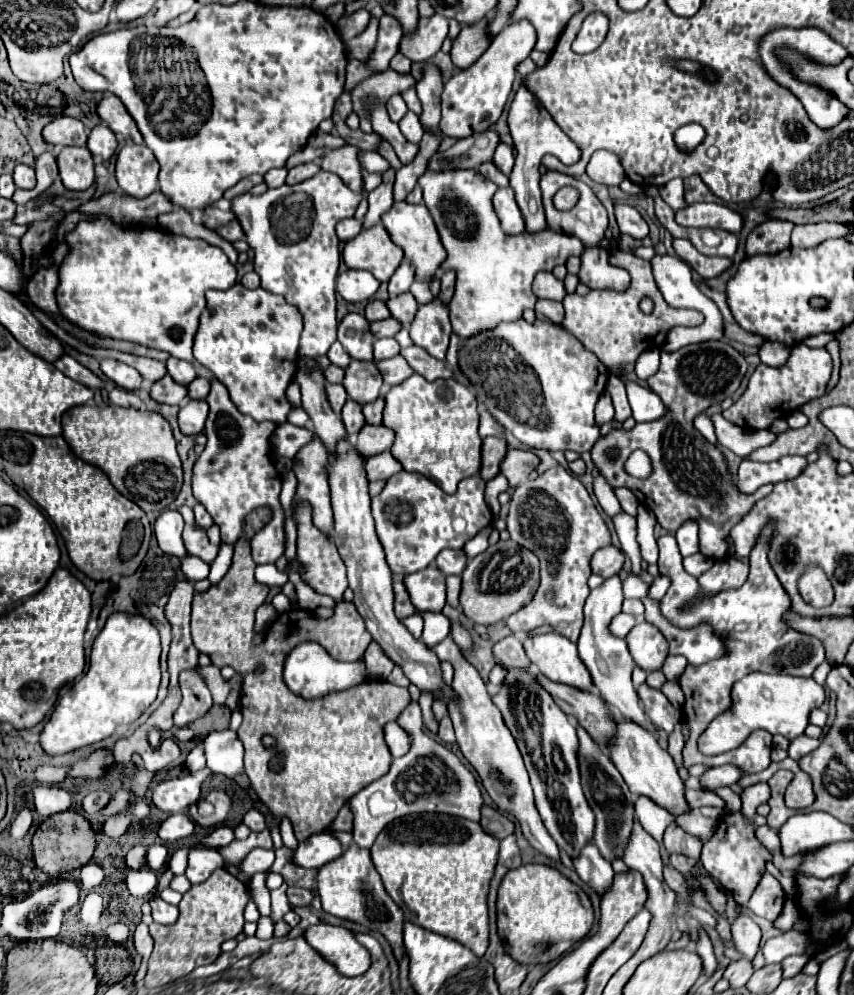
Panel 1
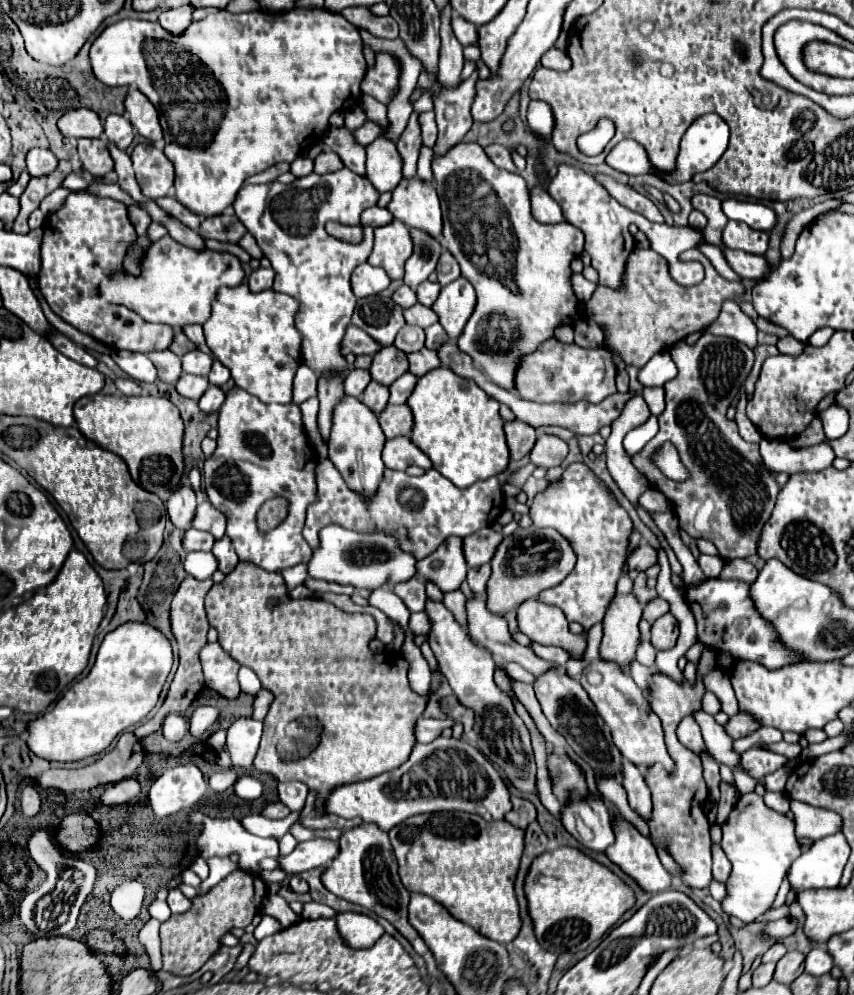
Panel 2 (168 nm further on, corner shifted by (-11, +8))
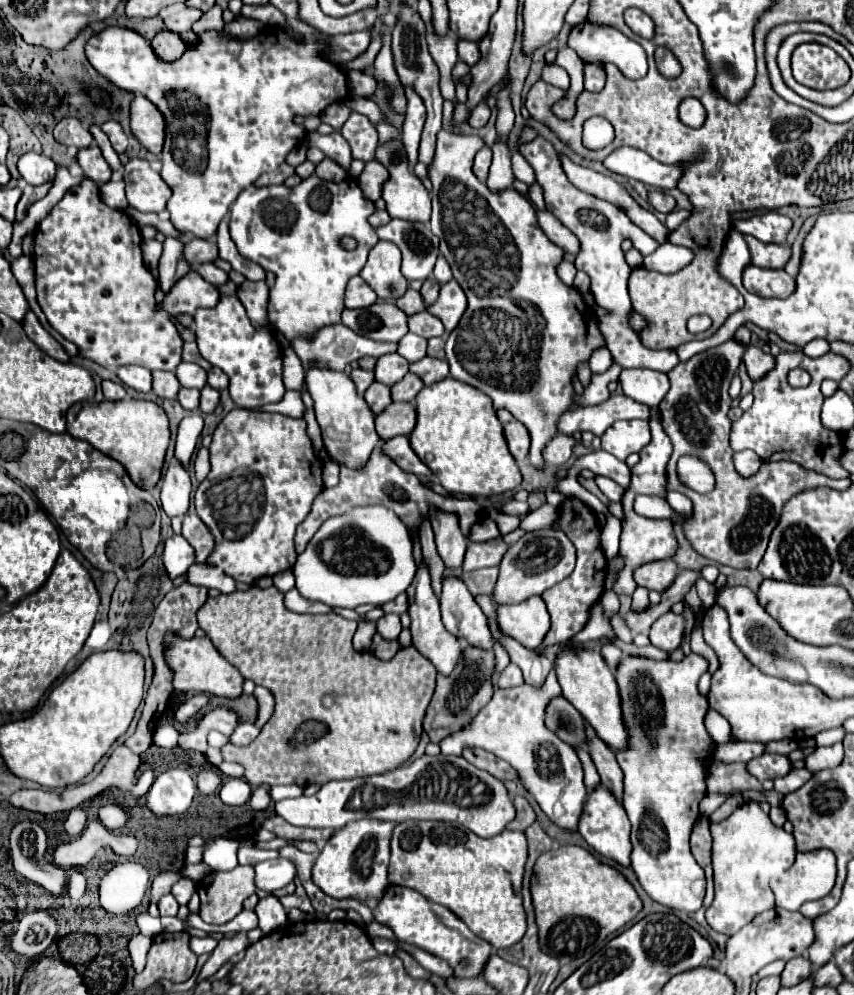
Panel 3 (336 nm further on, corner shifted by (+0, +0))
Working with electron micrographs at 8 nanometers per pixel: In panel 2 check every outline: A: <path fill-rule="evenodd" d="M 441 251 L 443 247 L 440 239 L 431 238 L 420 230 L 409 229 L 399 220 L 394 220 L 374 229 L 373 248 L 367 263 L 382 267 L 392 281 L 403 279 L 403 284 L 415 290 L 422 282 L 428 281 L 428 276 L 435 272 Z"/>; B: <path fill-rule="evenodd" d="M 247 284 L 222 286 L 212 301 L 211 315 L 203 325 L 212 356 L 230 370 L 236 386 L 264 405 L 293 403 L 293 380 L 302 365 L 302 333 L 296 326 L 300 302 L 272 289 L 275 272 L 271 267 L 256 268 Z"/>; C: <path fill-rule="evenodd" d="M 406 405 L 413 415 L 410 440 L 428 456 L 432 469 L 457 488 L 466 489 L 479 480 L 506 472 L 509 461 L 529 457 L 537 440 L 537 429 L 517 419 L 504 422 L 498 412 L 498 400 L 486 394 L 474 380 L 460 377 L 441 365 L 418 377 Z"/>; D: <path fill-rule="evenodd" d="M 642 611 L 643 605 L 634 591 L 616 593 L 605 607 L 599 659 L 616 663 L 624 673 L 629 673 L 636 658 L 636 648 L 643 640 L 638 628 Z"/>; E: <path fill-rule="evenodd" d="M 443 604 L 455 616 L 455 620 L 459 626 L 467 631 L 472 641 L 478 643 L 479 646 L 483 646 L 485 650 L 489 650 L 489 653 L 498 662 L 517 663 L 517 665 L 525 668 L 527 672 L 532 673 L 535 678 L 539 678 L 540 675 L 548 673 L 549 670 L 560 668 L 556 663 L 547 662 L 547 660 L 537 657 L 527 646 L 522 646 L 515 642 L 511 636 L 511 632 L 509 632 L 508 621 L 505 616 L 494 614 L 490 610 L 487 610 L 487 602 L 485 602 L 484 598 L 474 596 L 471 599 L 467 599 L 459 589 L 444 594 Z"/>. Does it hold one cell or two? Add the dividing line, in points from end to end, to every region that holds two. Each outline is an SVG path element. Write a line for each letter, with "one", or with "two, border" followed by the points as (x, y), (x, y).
A: two, border (409, 229), (412, 240), (412, 253), (404, 262), (403, 278)
B: two, border (248, 283), (248, 286), (253, 291), (266, 288), (271, 289)
C: two, border (505, 422), (502, 428), (509, 460)
D: one
E: two, border (467, 599), (465, 601), (466, 630)

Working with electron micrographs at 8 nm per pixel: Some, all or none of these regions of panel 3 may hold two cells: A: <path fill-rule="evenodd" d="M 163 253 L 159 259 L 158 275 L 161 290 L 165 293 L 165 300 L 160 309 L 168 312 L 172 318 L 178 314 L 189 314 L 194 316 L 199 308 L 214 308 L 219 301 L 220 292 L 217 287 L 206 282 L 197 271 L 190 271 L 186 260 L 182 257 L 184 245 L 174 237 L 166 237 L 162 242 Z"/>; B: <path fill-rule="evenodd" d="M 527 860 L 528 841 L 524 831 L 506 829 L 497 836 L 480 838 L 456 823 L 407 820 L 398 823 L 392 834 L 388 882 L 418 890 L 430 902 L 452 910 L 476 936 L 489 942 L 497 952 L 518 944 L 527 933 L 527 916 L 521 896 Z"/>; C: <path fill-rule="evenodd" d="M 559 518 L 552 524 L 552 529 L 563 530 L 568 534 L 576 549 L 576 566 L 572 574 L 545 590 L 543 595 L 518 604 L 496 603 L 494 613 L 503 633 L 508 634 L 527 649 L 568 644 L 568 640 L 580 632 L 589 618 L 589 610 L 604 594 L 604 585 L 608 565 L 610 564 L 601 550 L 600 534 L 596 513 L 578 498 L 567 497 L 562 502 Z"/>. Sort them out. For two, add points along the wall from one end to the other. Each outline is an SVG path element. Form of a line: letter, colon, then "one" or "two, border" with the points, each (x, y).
A: two, border (189, 271), (176, 282), (166, 294)
B: one
C: two, border (542, 595), (549, 614), (549, 627), (542, 637), (541, 646)

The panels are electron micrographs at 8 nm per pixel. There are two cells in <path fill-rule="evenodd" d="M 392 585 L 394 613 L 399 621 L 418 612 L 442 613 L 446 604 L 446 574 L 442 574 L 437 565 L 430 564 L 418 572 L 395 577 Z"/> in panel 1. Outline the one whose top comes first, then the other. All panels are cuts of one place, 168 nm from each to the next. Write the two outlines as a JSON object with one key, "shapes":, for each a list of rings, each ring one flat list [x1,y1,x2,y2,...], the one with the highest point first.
{"shapes":[[[430,564,401,579,418,612,442,613,446,604,446,574,437,565]],[[395,577,392,581,393,593,394,593,394,613,398,620,412,616,412,614,418,613,417,609,410,601,409,593,403,585,401,577]]]}

